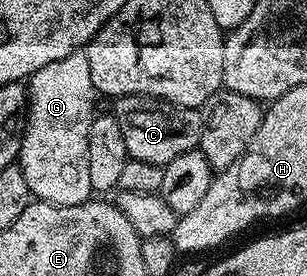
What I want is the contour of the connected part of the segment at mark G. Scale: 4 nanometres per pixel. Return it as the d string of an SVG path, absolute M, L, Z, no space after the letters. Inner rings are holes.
M85 50L68 53L52 65L44 65L28 80L28 110L24 115L22 144L16 166L24 173L35 200L52 205L80 205L92 195L88 177L88 129L96 108L96 92Z

